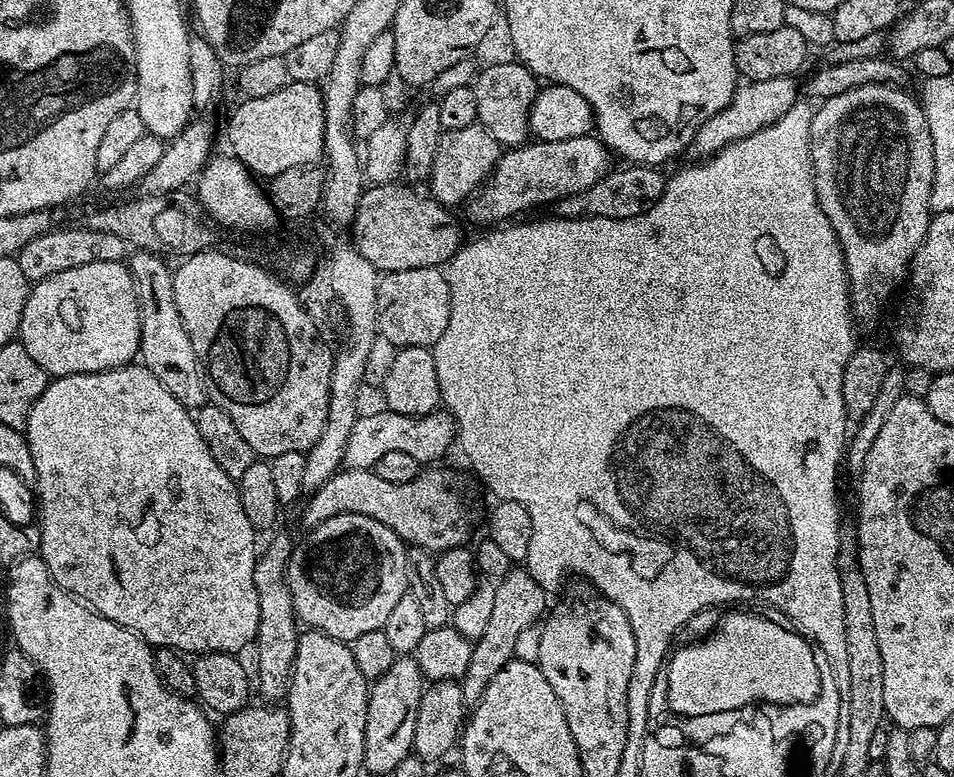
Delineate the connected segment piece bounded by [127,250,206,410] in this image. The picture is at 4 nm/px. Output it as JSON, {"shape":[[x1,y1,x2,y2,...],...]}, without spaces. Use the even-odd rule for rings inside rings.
{"shape":[[136,250,127,261,136,287,136,300,140,304,138,356,144,368,150,370,150,374,154,374,154,378,158,378,158,382,162,382,162,386,166,386,184,408,195,410,206,403,204,375,200,373,190,334,186,334,186,326,182,326,182,314,178,314,178,306,174,306,173,269,167,268,164,260,163,255]]}

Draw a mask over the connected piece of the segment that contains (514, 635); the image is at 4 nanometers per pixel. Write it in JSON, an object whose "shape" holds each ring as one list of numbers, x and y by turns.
{"shape":[[513,566,495,587,497,593,491,610,490,622,487,623,482,636,477,638,472,645,470,666,466,666,466,674,460,684,462,698,468,706,474,706,480,701,482,694,486,694,486,686,490,686,494,674,498,674,498,670,502,670,502,666,509,664,517,655,516,647,519,646,524,631,536,619,539,621,546,612,546,607,544,608,546,589,543,584,539,584,532,577,527,567]]}

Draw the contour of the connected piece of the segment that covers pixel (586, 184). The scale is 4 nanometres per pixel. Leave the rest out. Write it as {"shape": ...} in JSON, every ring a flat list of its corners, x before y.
{"shape":[[595,134,566,138,566,142,536,140,509,147,487,180,468,197,468,220,472,224,492,224,488,226,515,221,531,208,540,208,543,204,552,206,557,200,590,190,590,186,611,172,613,167,613,153]]}

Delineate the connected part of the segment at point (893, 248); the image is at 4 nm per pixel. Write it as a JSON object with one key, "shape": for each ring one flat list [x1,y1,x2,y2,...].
{"shape":[[895,84,858,86,838,94,838,98,823,101,812,117,812,185,844,255,852,315,857,321,874,319,884,299,905,283,914,254,928,233,934,146,923,103,902,89]]}

